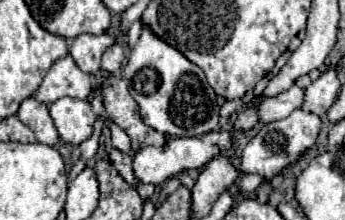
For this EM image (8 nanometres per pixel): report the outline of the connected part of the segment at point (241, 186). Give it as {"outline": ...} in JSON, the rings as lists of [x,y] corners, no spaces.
{"outline":[[[244,174],[240,178],[240,182],[234,186],[234,192],[236,192],[236,196],[250,194],[252,190],[256,190],[260,186],[260,182],[262,182],[262,178],[258,174]]]}

